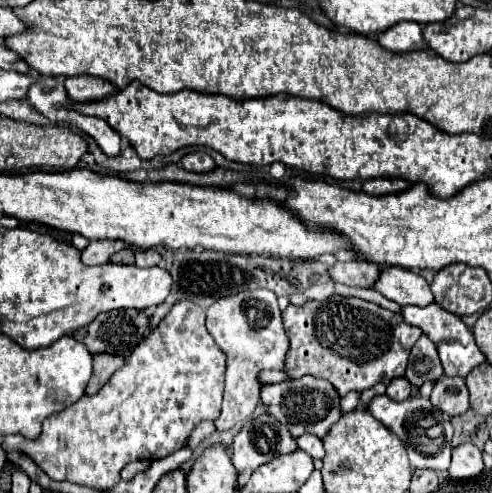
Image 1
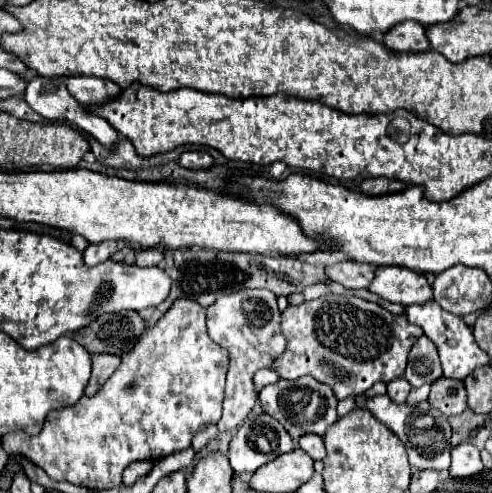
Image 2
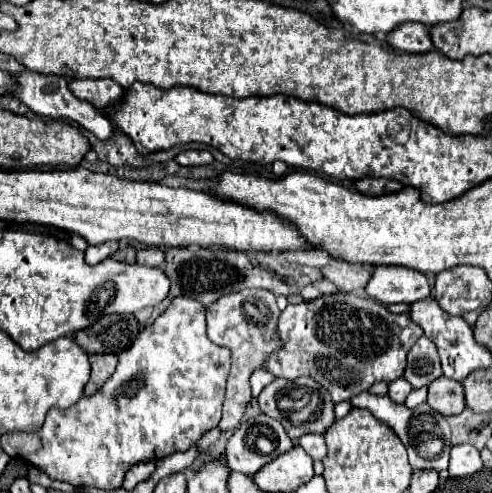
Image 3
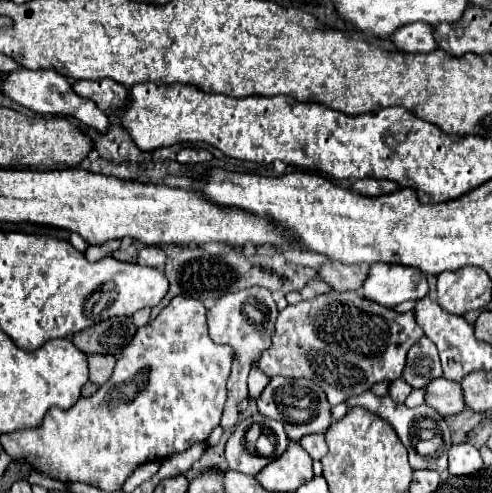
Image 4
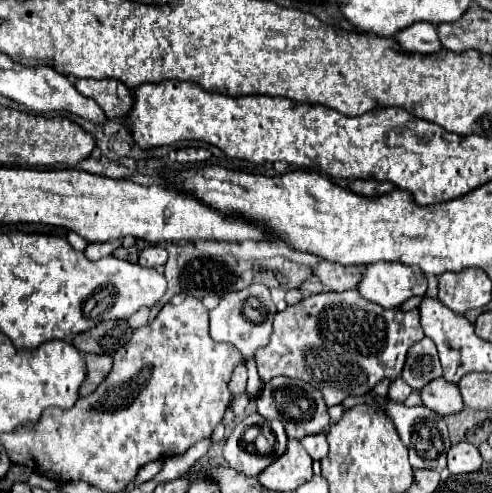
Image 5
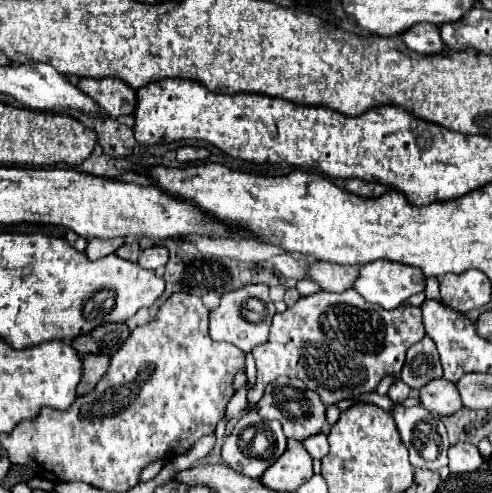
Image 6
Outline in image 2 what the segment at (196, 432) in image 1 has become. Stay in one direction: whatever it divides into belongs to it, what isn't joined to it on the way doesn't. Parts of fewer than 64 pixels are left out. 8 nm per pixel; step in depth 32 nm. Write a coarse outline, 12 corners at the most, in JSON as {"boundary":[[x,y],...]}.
{"boundary":[[216,425],[202,428],[192,440],[195,451],[216,438]]}

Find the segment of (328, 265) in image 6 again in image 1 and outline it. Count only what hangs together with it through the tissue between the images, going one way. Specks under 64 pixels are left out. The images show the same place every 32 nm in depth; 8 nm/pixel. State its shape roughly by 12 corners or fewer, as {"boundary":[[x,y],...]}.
{"boundary":[[366,260],[336,262],[332,280],[372,288],[380,264]]}

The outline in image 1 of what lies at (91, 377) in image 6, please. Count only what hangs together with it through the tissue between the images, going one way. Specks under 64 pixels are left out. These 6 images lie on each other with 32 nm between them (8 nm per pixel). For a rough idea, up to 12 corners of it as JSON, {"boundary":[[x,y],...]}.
{"boundary":[[94,354],[94,374],[86,388],[94,396],[122,368],[124,356]]}

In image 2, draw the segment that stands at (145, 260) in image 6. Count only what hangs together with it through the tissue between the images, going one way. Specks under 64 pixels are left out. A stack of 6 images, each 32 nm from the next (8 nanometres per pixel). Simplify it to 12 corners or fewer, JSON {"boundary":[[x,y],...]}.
{"boundary":[[156,248],[136,252],[138,266],[160,266],[164,256]]}

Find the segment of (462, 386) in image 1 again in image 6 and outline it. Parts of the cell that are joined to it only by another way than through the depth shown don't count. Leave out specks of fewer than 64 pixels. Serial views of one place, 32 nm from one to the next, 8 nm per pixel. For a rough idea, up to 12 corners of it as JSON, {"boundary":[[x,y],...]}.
{"boundary":[[432,380],[418,398],[436,416],[464,406],[456,384]]}

